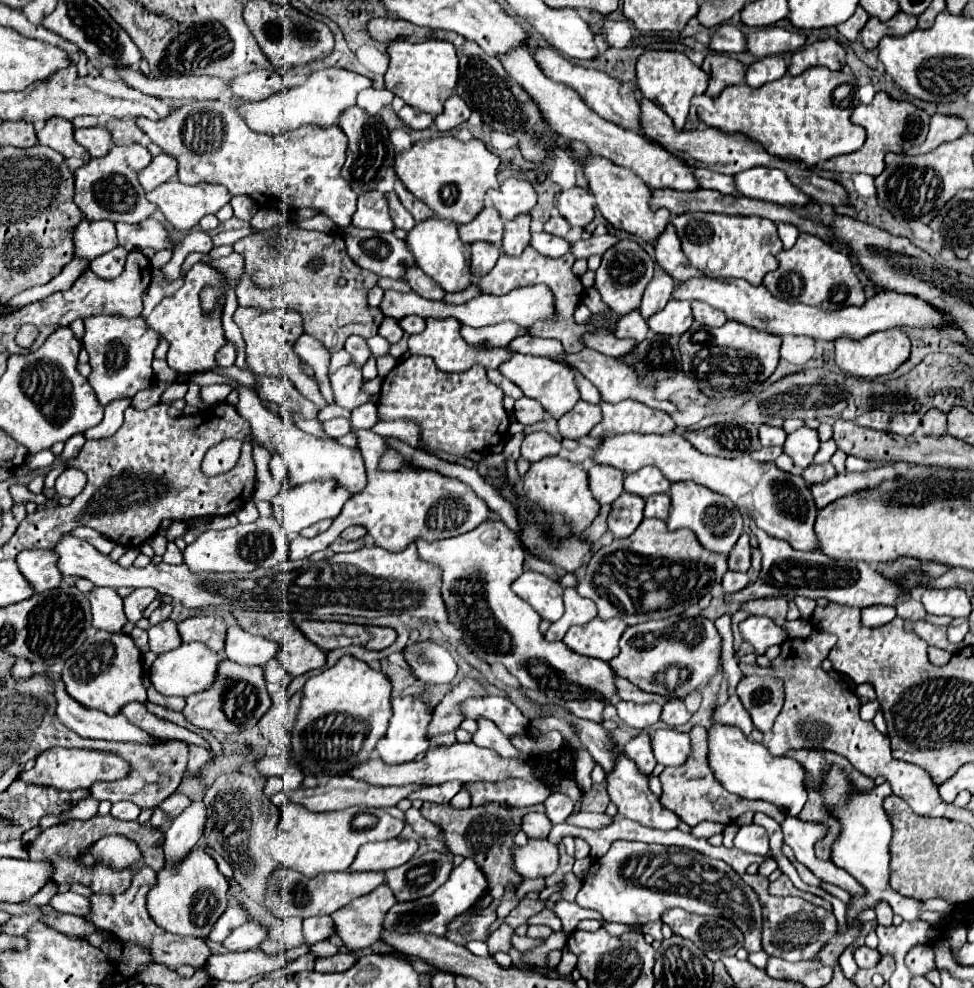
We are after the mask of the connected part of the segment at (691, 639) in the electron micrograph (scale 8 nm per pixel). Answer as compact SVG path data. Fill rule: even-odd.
M678 614L666 620L650 620L626 628L620 638L620 654L610 660L610 666L618 676L628 678L646 692L684 698L686 694L692 694L698 686L710 682L718 674L720 658L722 658L722 638L714 622L698 616L696 624L696 618ZM670 666L676 666L680 670L680 676L672 686L668 686L666 680L662 678Z

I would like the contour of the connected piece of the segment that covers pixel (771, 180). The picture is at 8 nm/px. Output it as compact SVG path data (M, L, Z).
M756 166L734 174L736 190L748 198L758 198L784 206L804 206L810 198L790 184L788 176L778 168Z

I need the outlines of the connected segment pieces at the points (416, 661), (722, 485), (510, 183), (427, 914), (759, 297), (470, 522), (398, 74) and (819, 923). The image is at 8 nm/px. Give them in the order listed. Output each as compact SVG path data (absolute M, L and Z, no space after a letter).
M424 640L410 644L410 648L404 650L402 654L410 664L414 676L424 682L430 684L448 682L456 672L456 662L452 654L444 646L438 646L436 642Z
M618 434L606 438L598 448L594 460L598 464L614 466L626 474L644 466L658 466L670 482L694 480L718 494L728 496L742 516L756 522L768 536L782 538L796 550L816 550L816 504L810 496L810 486L802 476L780 470L774 462L758 462L750 456L742 458L718 458L698 452L688 440L678 434Z
M508 178L498 190L490 190L488 198L502 220L514 220L520 214L528 214L536 206L534 186L516 178Z
M466 858L460 866L456 866L444 886L440 886L432 896L424 896L418 900L410 902L396 902L384 916L384 930L396 932L396 934L408 934L408 932L424 932L424 934L434 934L434 936L444 936L446 934L446 922L452 920L454 916L466 912L472 908L484 894L488 892L488 880L474 864L474 860Z
M692 278L688 282L682 282L680 288L674 292L674 298L678 300L700 300L706 304L712 304L714 308L722 310L728 320L738 320L750 328L758 328L760 332L770 332L778 336L794 334L794 336L810 336L814 340L838 340L842 336L860 340L872 332L890 330L890 328L918 328L918 330L944 330L948 326L958 328L952 324L950 318L946 318L946 312L940 308L934 308L932 304L926 304L926 300L910 296L910 294L898 294L890 290L882 290L876 296L868 298L862 306L846 306L842 310L820 310L810 308L806 304L788 304L778 298L774 298L764 286L752 286L746 280L736 278Z
M356 430L356 434L360 440L360 452L368 470L366 488L344 504L340 516L334 520L330 530L326 530L324 534L316 538L304 538L304 536L294 538L290 544L290 560L308 558L314 552L326 550L340 536L340 532L352 524L366 526L368 534L374 538L378 546L398 552L406 548L410 542L414 542L416 538L434 542L440 538L458 536L458 534L474 530L478 524L482 524L488 518L486 502L480 500L468 484L460 482L458 478L444 476L436 470L416 468L410 464L404 464L400 470L394 470L394 472L384 472L378 468L380 458L388 450L384 438L374 434L372 430Z
M396 40L388 46L390 66L384 76L386 88L400 96L408 106L428 112L432 116L438 116L444 108L446 98L450 98L456 92L458 82L458 58L456 50L446 40L426 40L426 42L408 42L408 40Z
M744 874L742 880L748 886L752 886L754 892L760 896L762 914L766 918L762 928L762 946L764 946L764 952L768 952L770 956L776 956L788 962L812 960L822 950L822 944L826 944L826 940L830 940L830 936L838 932L838 922L834 914L824 910L822 906L814 906L796 896L786 896L786 898L770 896L768 878L764 878L762 874Z

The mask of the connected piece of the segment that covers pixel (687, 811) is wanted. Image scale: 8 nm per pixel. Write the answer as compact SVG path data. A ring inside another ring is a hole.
M694 726L690 730L690 738L692 738L692 754L690 754L688 762L678 768L664 768L664 772L660 774L660 782L662 782L662 790L664 790L660 802L664 808L678 814L680 820L690 826L696 826L702 820L730 824L730 820L736 820L740 814L744 814L748 810L764 812L764 814L772 816L776 822L784 820L784 812L780 812L774 804L764 802L764 800L746 800L746 798L730 794L726 788L722 788L722 784L716 780L716 776L708 764L708 730L704 726Z

